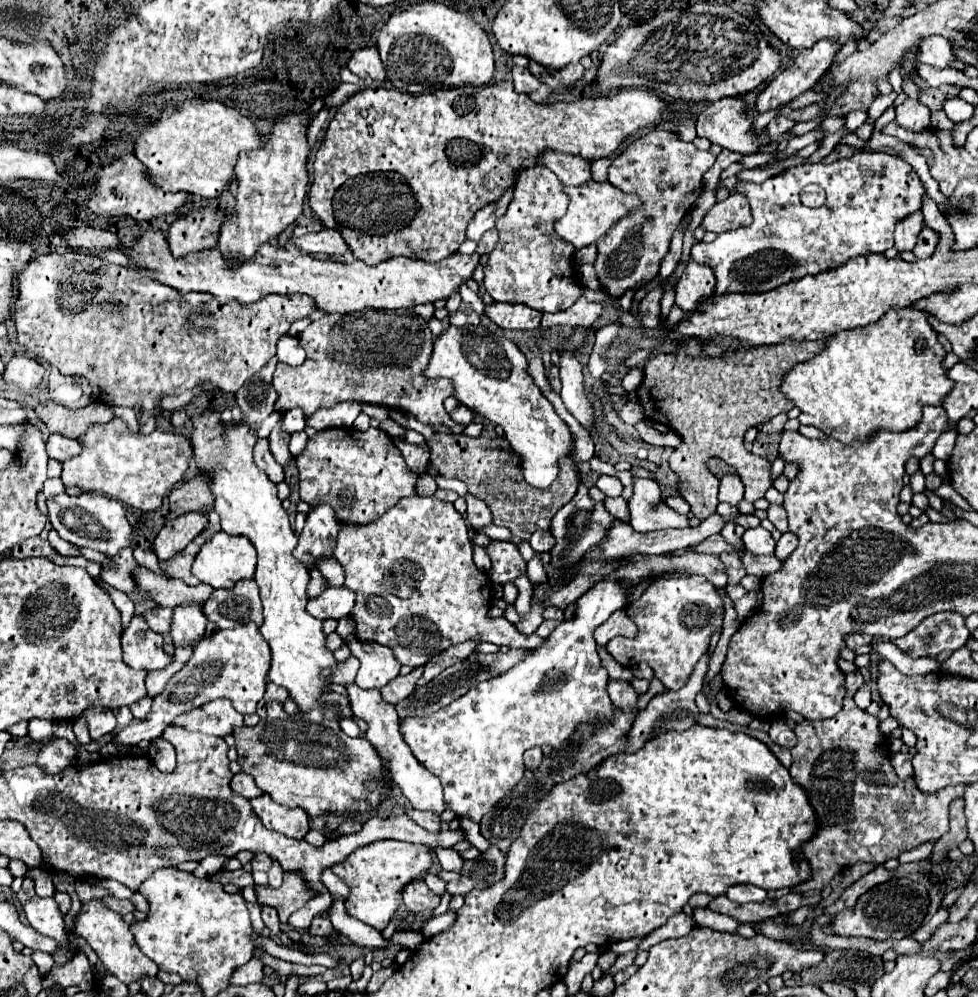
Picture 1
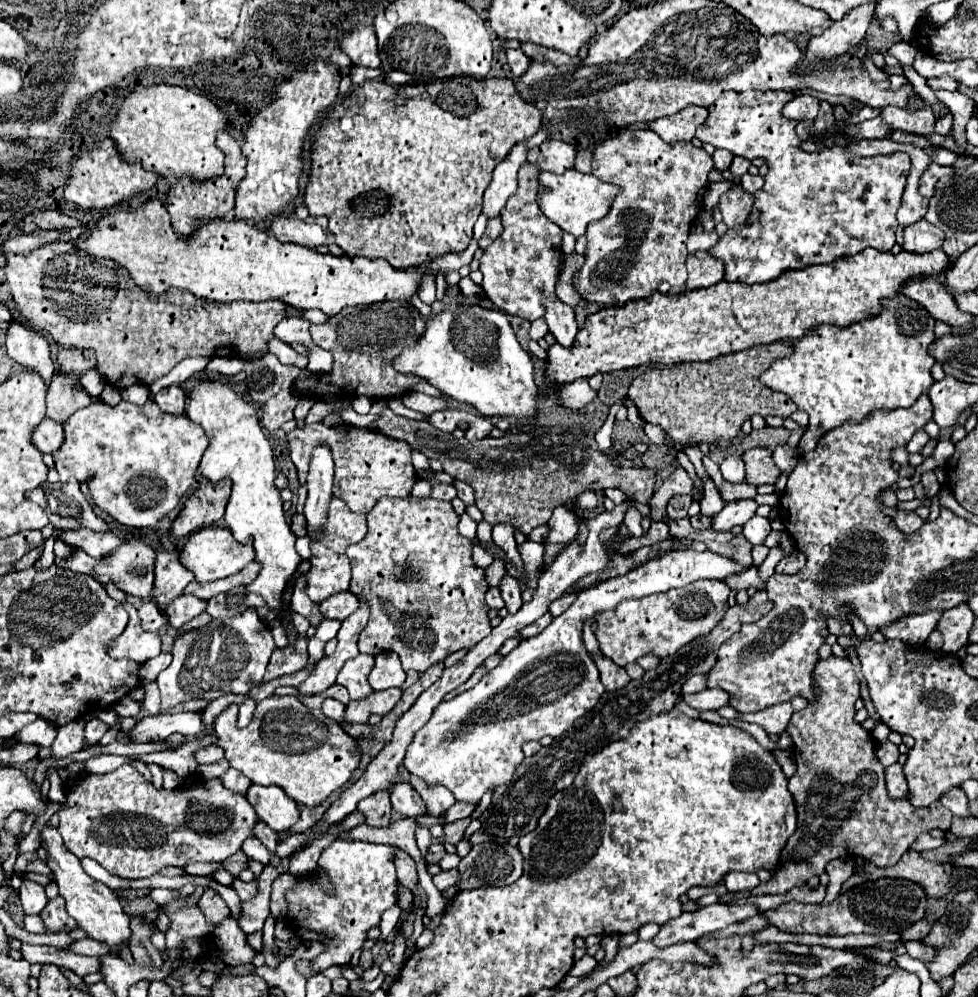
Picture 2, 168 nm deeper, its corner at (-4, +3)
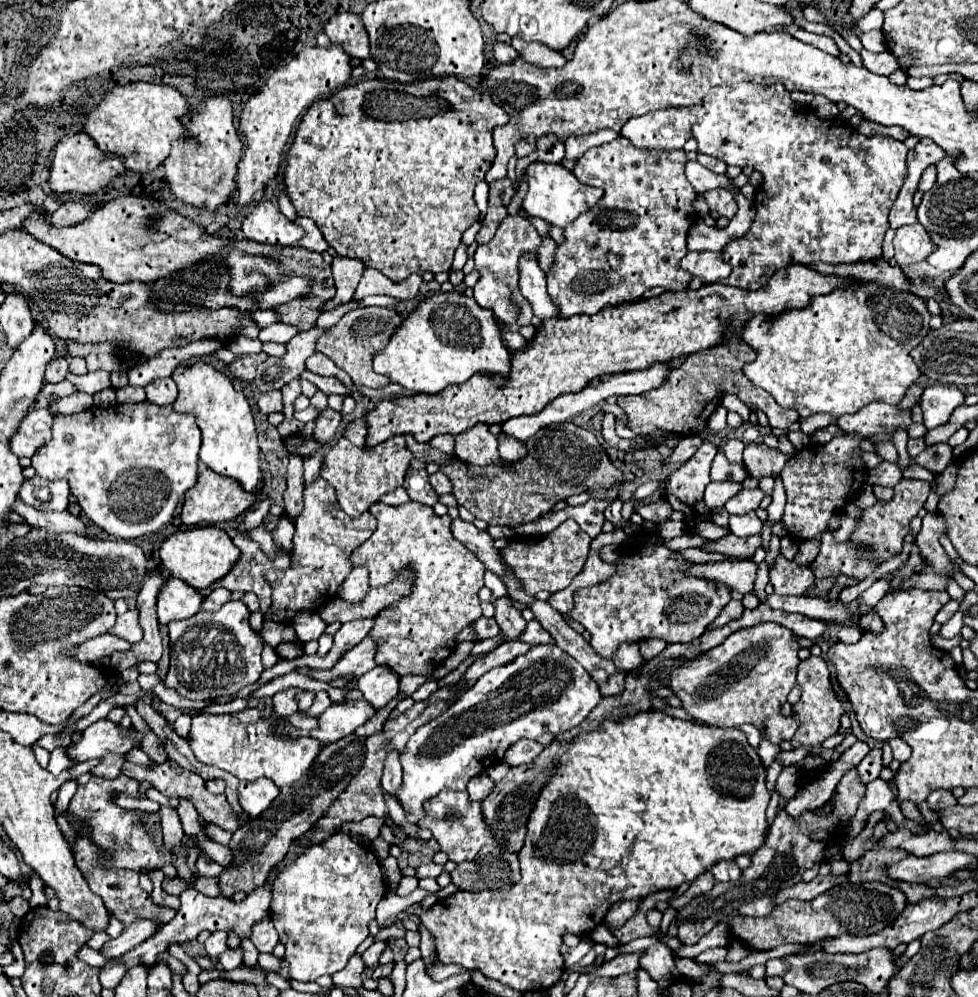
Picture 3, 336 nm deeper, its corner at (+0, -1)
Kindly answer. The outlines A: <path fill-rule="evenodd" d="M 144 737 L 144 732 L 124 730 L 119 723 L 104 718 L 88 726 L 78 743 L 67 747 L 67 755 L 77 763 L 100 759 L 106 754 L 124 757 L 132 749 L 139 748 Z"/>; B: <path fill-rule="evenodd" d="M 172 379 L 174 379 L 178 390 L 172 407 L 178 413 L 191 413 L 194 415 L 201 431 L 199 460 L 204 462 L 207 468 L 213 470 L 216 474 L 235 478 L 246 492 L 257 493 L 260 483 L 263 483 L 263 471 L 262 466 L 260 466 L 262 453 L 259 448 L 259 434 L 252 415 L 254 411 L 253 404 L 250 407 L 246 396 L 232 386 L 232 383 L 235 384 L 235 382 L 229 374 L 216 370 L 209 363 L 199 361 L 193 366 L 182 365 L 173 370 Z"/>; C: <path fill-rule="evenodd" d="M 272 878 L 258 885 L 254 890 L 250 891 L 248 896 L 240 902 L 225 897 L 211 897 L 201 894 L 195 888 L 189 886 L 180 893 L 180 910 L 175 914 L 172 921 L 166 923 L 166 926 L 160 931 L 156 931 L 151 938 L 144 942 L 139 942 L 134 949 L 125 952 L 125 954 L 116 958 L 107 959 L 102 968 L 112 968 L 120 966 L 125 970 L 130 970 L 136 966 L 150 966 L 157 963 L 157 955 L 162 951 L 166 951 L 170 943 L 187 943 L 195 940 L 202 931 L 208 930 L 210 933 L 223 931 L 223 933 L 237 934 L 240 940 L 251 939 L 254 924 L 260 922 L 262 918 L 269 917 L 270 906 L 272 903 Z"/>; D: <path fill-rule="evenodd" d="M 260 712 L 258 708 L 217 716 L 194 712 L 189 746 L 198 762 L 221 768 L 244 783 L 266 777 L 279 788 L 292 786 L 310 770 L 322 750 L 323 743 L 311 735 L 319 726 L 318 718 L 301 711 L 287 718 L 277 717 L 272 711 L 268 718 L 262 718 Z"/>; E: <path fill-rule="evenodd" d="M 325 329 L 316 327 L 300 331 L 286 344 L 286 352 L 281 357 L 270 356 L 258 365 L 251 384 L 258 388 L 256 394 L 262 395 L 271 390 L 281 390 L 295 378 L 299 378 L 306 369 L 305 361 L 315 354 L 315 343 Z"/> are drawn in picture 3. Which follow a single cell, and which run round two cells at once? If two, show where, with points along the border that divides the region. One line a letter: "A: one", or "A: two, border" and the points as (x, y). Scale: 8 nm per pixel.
A: one
B: one
C: one
D: one
E: one

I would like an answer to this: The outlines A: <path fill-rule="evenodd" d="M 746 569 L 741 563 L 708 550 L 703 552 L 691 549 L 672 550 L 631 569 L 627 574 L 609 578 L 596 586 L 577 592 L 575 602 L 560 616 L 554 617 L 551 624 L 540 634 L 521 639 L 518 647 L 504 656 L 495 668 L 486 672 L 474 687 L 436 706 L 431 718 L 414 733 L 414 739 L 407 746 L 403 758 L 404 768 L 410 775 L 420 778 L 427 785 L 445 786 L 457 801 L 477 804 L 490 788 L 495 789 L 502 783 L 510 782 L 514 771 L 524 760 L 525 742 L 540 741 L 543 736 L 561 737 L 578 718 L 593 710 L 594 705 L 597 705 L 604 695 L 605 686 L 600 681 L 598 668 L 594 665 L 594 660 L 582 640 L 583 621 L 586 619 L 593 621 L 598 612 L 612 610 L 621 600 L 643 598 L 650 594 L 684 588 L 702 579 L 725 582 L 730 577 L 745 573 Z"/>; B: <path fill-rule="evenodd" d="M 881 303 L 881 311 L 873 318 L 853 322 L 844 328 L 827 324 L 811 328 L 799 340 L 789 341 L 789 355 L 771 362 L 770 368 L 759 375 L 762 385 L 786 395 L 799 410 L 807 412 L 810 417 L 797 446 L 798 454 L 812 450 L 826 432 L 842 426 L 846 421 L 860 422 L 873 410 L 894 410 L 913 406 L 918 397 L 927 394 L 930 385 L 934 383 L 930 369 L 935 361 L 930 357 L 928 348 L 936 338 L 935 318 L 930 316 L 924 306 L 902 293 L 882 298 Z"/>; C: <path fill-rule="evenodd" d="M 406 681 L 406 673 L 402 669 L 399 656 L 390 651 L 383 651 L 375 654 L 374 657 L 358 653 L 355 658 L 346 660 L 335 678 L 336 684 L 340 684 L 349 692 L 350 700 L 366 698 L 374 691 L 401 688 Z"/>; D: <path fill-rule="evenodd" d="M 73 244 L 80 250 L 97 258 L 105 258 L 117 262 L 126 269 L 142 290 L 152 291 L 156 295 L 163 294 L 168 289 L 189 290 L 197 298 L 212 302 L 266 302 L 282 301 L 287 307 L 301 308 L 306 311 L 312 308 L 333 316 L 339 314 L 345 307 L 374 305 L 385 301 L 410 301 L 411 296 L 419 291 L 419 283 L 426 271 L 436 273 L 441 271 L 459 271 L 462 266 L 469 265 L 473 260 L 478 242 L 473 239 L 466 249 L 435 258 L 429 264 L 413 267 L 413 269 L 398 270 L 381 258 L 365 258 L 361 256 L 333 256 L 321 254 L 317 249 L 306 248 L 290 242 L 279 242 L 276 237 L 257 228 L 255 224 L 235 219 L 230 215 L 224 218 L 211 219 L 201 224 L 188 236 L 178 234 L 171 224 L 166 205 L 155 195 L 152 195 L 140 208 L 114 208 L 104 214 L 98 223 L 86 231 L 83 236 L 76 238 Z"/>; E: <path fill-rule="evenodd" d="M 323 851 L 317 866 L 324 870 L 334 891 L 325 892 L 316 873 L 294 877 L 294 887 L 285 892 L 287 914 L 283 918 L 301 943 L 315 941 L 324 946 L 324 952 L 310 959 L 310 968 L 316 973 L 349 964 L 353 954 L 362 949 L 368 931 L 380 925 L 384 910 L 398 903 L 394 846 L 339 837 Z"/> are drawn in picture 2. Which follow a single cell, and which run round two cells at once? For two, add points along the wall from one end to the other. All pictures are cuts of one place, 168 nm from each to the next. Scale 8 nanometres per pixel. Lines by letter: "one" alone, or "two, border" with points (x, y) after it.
A: one
B: one
C: two, border (374, 657), (373, 666), (368, 675), (368, 683), (374, 690)
D: one
E: one

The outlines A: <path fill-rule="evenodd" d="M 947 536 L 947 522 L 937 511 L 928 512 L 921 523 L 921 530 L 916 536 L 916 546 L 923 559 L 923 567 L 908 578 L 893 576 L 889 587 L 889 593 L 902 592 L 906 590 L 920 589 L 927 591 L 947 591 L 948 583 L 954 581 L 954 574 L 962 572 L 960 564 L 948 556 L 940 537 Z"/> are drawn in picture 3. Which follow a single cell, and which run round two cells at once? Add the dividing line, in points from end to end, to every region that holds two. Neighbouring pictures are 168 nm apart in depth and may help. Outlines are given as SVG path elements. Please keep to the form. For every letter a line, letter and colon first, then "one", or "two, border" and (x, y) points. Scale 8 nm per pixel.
A: one

